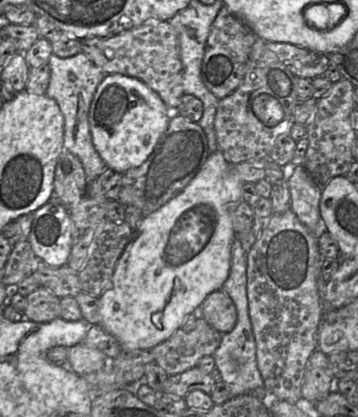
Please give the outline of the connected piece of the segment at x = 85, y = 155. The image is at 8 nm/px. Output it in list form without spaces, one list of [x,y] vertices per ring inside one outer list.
[[[52,53],[48,61],[50,81],[46,95],[55,100],[64,117],[64,149],[73,153],[81,161],[88,180],[101,175],[107,165],[96,151],[91,137],[89,111],[97,87],[105,77],[85,53],[78,53],[68,58],[60,58]]]

